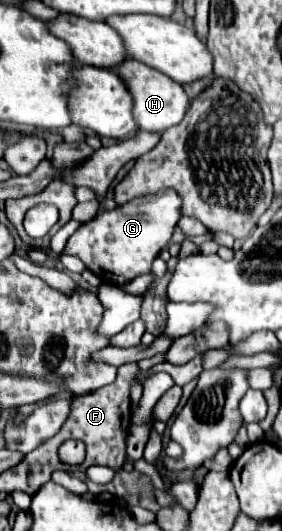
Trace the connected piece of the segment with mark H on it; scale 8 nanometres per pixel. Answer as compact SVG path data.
M128 59L118 67L118 75L126 81L126 85L130 87L132 95L134 95L134 117L136 123L150 133L164 133L168 127L178 125L184 115L188 113L190 107L190 99L186 95L186 91L182 89L180 83L172 81L168 75L136 61L136 59Z

